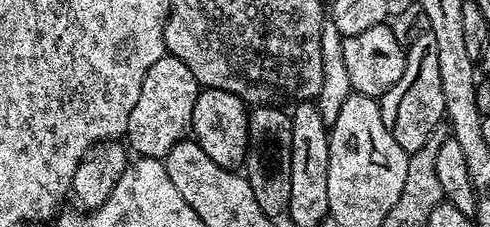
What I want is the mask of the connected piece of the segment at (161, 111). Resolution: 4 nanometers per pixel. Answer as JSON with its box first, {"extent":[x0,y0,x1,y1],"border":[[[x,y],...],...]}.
{"extent":[125,55,201,158],"border":[[[165,55],[145,71],[145,83],[141,83],[141,95],[133,106],[133,115],[125,134],[126,144],[132,154],[139,157],[166,158],[169,150],[188,136],[193,119],[193,107],[201,92],[199,80],[181,63],[181,59]]]}

